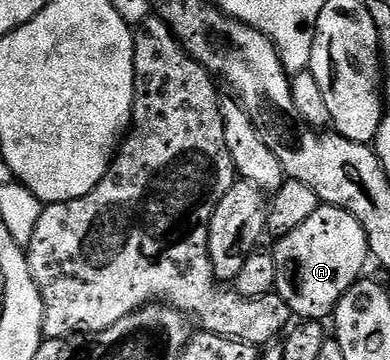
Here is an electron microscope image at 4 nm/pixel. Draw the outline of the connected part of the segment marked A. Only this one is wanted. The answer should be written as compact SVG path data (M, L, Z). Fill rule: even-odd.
M320 205L313 217L297 225L273 247L277 265L275 291L289 305L292 316L300 320L320 321L334 316L335 306L353 284L364 274L363 266L369 263L365 229L345 209Z

